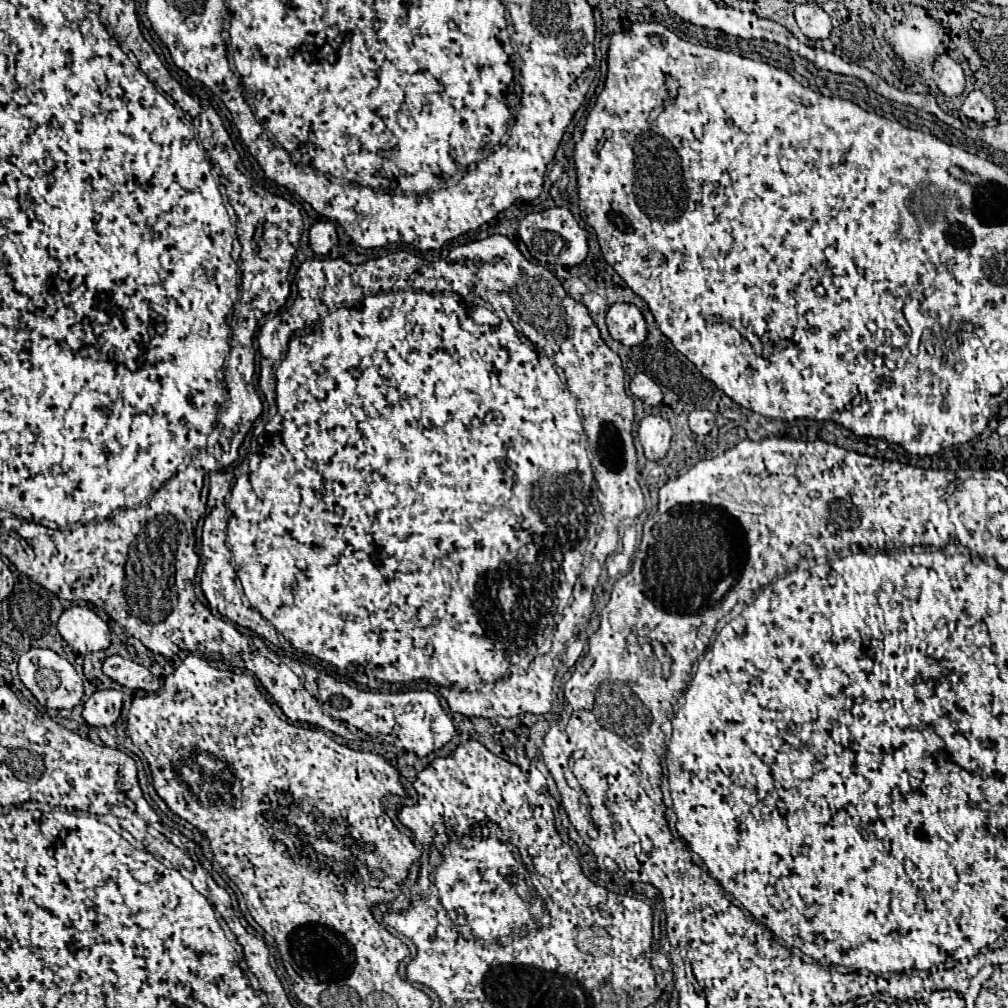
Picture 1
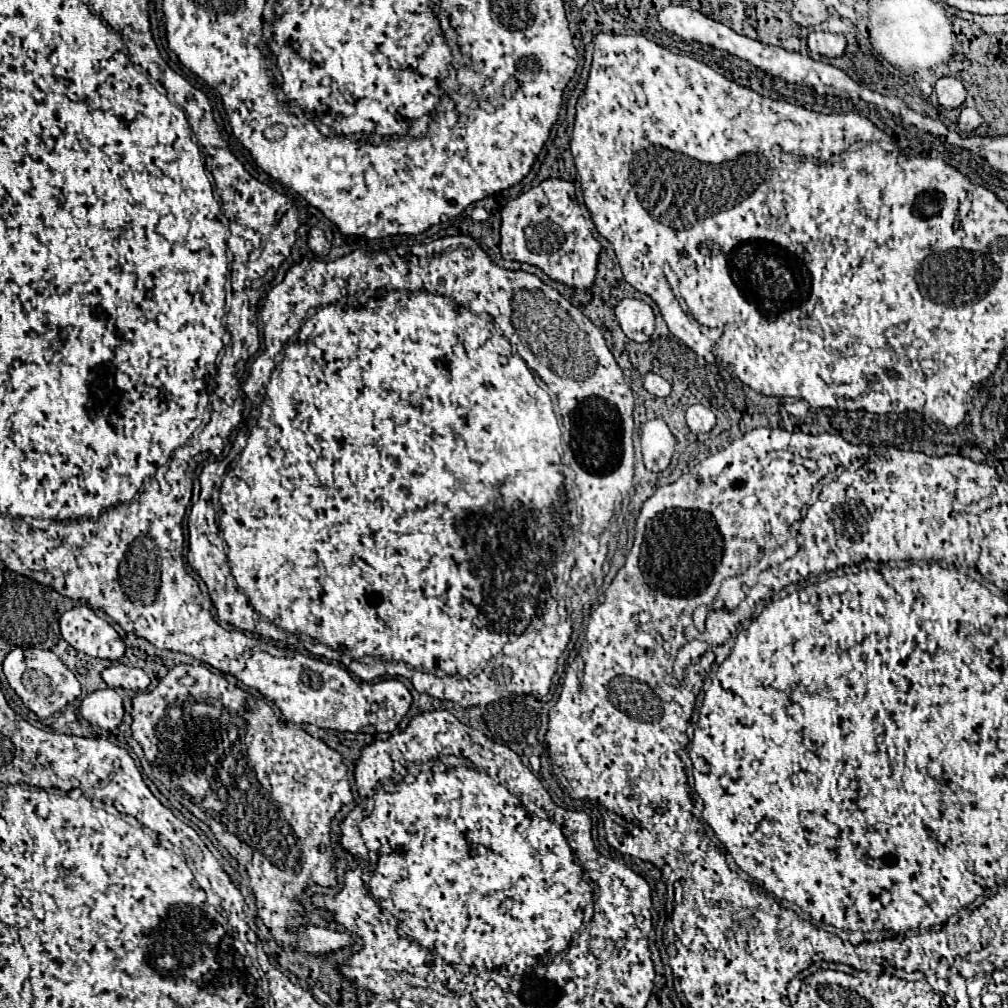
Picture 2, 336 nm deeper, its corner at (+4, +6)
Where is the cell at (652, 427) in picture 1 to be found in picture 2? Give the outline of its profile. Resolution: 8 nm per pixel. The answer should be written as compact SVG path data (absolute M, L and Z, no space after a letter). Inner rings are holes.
M649 420L641 428L641 450L643 450L643 462L647 470L661 472L669 466L673 456L675 438L665 424L665 420Z

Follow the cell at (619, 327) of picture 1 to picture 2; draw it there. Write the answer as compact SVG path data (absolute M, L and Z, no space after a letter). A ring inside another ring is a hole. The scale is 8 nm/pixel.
M623 298L615 308L617 322L625 336L635 342L647 342L655 330L655 316L649 304L635 300L635 298Z

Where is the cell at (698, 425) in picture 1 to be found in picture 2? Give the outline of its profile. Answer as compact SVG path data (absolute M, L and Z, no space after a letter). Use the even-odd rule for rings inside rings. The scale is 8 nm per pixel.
M695 404L695 406L689 406L687 412L687 424L689 424L689 430L691 432L709 432L713 426L715 426L715 414L711 412L711 408L703 406L703 404Z

